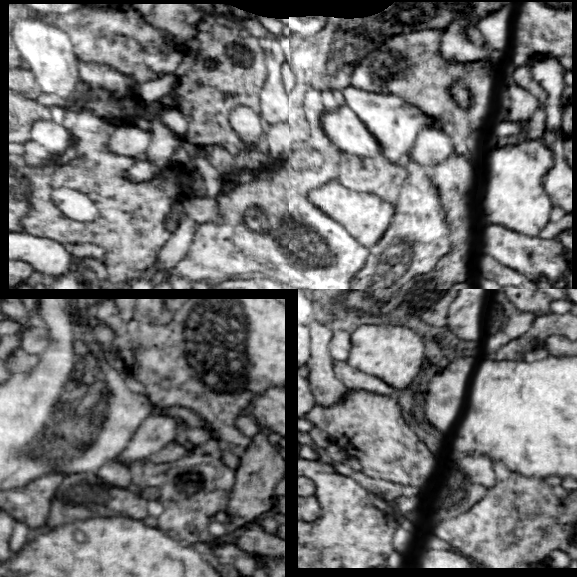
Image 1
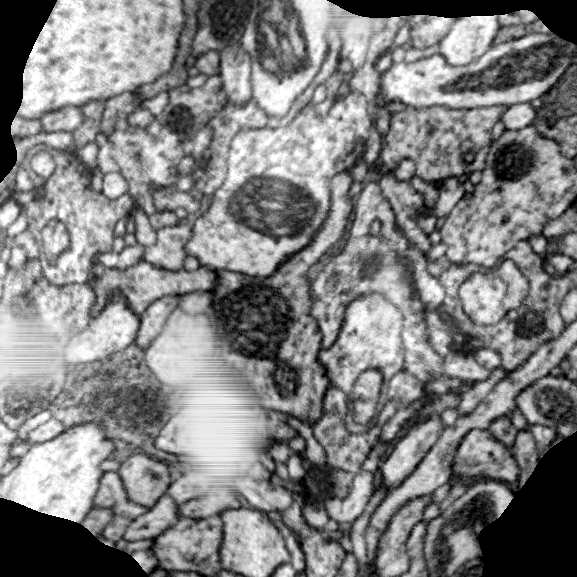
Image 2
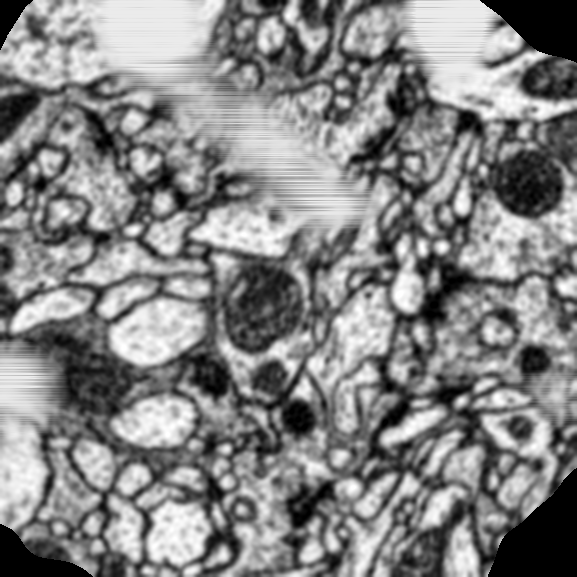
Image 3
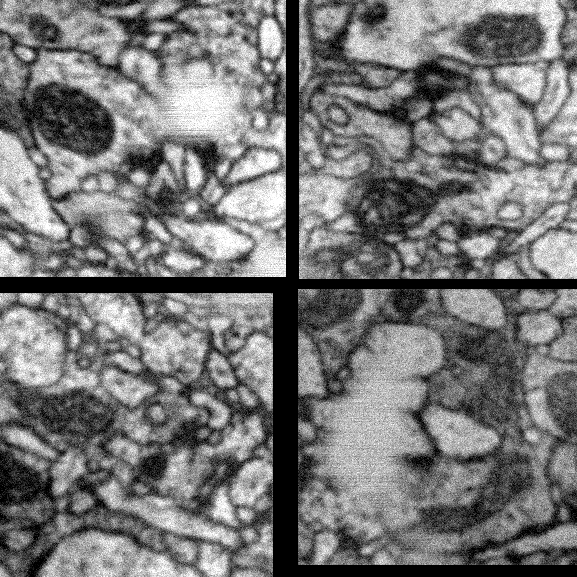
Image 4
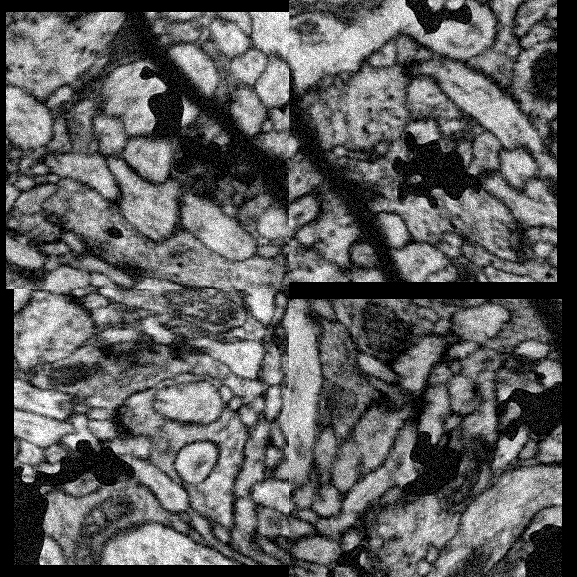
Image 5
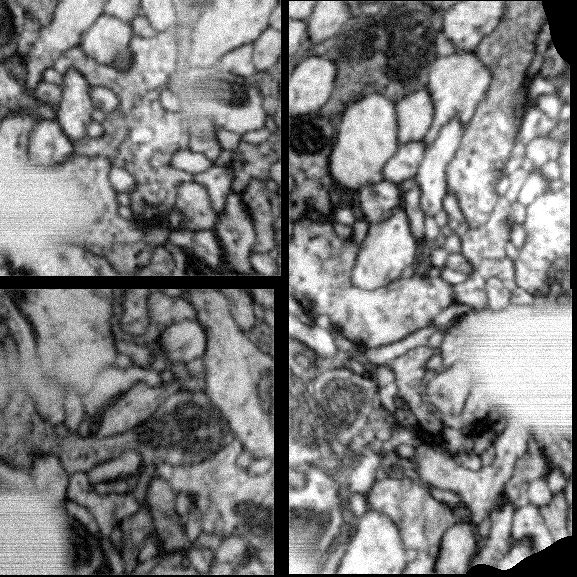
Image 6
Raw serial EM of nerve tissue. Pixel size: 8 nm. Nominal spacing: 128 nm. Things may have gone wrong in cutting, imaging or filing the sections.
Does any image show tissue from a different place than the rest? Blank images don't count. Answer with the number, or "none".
none

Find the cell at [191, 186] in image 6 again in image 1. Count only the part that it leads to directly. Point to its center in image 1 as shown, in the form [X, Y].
[367, 219]

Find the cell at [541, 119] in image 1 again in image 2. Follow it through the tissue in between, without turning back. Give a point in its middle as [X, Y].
[297, 558]

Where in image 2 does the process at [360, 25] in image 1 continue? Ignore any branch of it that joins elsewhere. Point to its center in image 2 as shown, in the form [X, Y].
[501, 429]

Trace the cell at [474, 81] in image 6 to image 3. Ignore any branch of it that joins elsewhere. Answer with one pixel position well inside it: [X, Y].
[118, 258]

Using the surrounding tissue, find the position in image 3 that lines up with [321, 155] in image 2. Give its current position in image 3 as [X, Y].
[342, 141]

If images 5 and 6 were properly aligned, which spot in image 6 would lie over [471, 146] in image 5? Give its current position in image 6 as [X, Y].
[75, 88]

